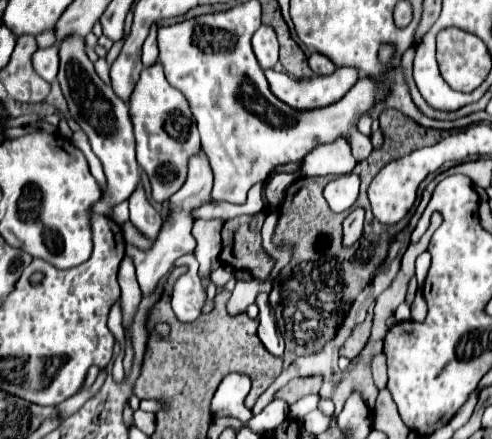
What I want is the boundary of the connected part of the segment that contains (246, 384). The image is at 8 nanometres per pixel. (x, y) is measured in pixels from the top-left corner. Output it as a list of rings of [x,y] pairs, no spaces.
[[[230,373],[221,382],[211,400],[211,414],[219,416],[235,416],[239,420],[249,420],[251,410],[245,407],[243,400],[249,394],[251,382],[245,374]]]

